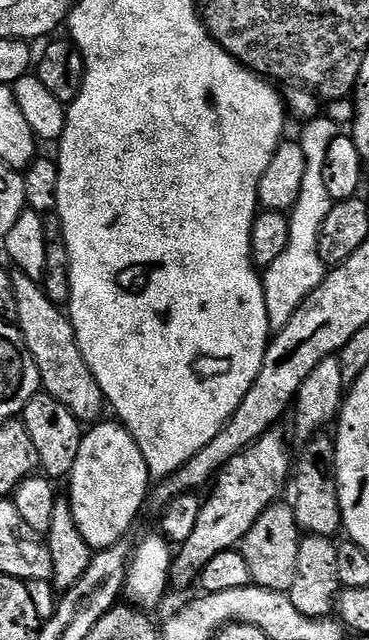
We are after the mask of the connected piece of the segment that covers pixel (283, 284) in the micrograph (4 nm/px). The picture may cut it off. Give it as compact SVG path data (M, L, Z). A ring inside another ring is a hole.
M320 114L314 120L308 120L297 136L301 150L305 150L305 179L301 186L301 198L297 198L297 206L289 213L289 246L285 246L285 254L273 262L263 273L263 289L265 290L265 306L269 314L272 329L284 328L297 314L297 310L317 290L325 275L325 265L317 250L317 238L321 234L321 222L329 214L333 201L329 198L329 189L325 187L325 157L329 155L329 146L333 138L341 134L326 114Z

